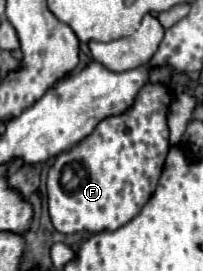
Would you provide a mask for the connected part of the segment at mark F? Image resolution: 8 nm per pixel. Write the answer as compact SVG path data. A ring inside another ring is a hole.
M147 83L131 109L123 115L103 119L91 135L79 141L71 151L61 153L49 167L47 177L47 197L49 197L49 213L53 227L59 233L101 233L109 229L119 229L127 225L149 201L153 189L163 171L163 163L169 151L169 129L167 129L167 111L171 105L171 93L163 85Z

